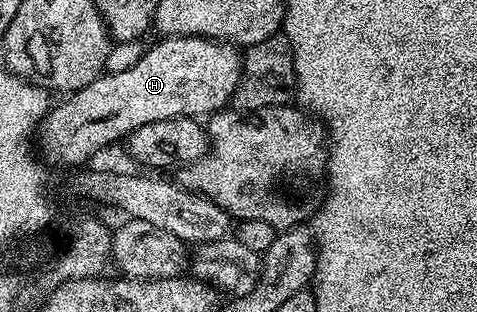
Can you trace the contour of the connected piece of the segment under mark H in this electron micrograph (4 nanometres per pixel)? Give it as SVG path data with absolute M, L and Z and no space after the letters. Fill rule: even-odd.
M191 34L175 38L162 36L157 40L159 42L154 47L146 48L140 60L126 71L103 72L96 80L92 80L92 84L73 91L67 97L70 98L67 102L62 102L59 106L58 103L51 105L49 112L42 119L42 125L36 131L41 157L51 167L81 167L86 164L81 162L88 161L93 154L100 153L105 146L110 146L113 142L121 143L129 134L136 132L136 128L144 128L144 124L173 118L201 119L231 105L242 75L242 54L231 43L216 42L213 38L201 38Z

